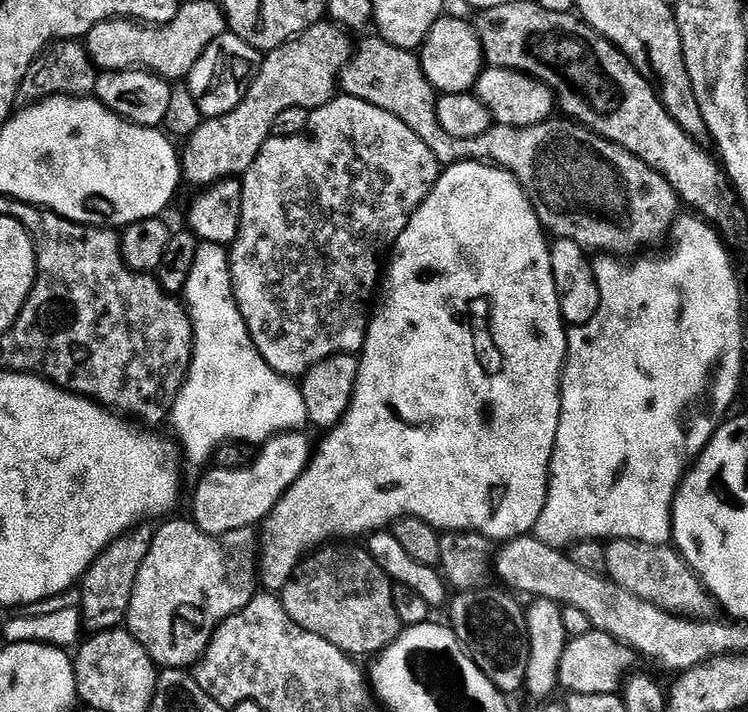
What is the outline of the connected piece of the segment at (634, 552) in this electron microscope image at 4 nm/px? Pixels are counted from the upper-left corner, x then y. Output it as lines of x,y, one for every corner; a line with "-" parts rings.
609,540
602,552
602,564
607,579
646,602
675,612
677,616
700,618
707,613
704,611
710,605
710,597
675,547
642,544
638,540

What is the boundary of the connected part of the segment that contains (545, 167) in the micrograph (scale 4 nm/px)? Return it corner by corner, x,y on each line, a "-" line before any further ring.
372,34
355,49
354,55
344,65
338,81
343,95
356,96
370,102
406,122
416,134
432,147
433,152
445,152
452,162
479,160
491,162
512,173
520,164
532,165
540,156
540,176
534,184
544,184
544,192
552,200
580,200
580,204
596,204
608,212
646,212
646,216
620,216
624,224
632,224
640,236
654,236
663,241
676,223
682,201
661,172
639,160
630,150
581,128
575,122
552,124
545,122
534,128
505,128
487,132
479,140
449,140
436,117
438,93
424,76
420,61
407,48
399,48

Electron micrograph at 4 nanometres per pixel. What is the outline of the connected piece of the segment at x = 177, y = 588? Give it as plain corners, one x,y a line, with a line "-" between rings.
191,519
167,520
161,528
155,529
146,562
136,579
126,627
138,642
142,642
157,665
188,670
200,663
216,628
229,616
242,611
258,595
258,536
252,528
211,536

